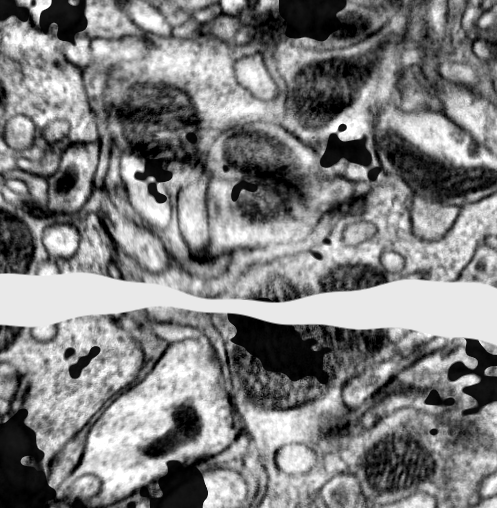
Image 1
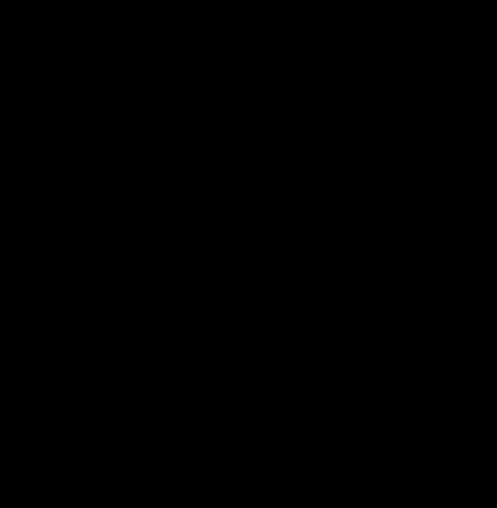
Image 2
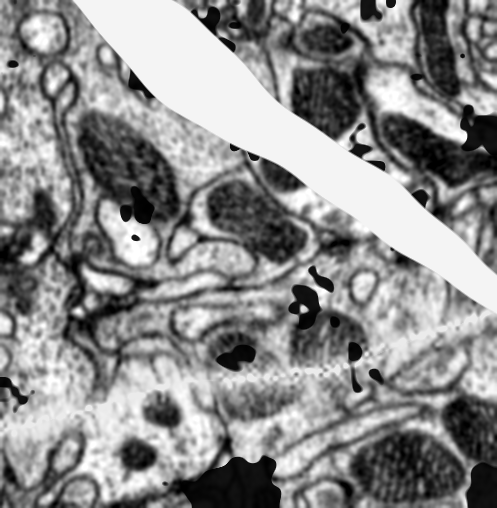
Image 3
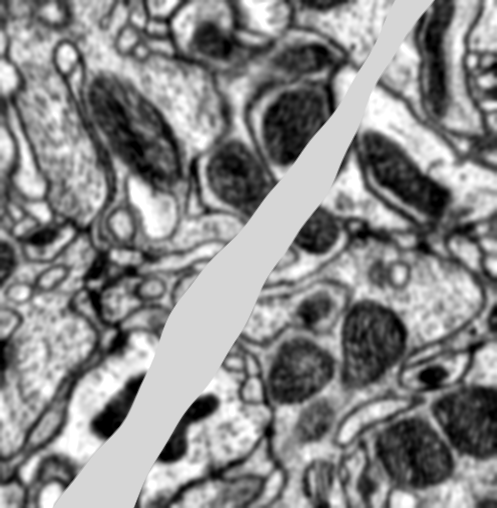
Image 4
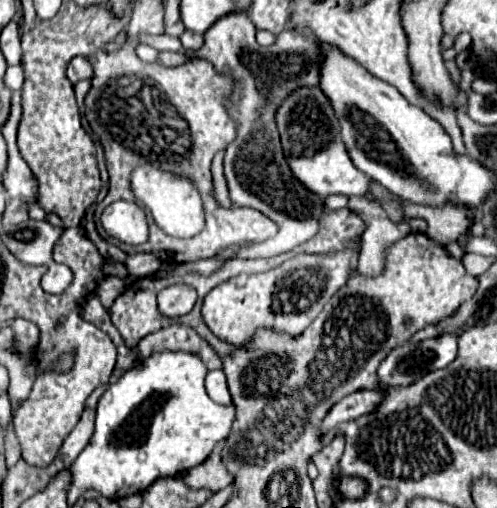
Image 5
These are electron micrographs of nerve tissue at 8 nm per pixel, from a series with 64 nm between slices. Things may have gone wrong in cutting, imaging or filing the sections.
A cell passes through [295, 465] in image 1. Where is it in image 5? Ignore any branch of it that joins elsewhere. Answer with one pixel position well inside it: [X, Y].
[363, 402]

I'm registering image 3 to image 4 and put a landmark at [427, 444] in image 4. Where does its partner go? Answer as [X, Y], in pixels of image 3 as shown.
[430, 459]

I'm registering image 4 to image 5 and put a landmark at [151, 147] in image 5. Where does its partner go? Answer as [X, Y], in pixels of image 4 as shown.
[140, 149]

